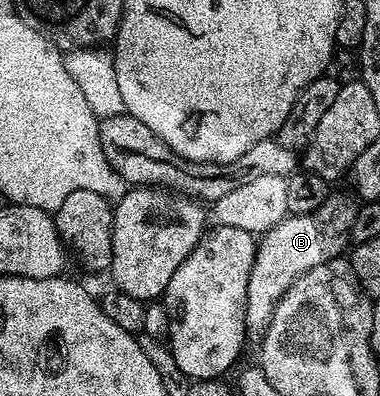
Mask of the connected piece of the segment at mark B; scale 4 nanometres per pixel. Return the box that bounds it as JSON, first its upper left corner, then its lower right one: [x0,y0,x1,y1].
[244,204,352,342]

